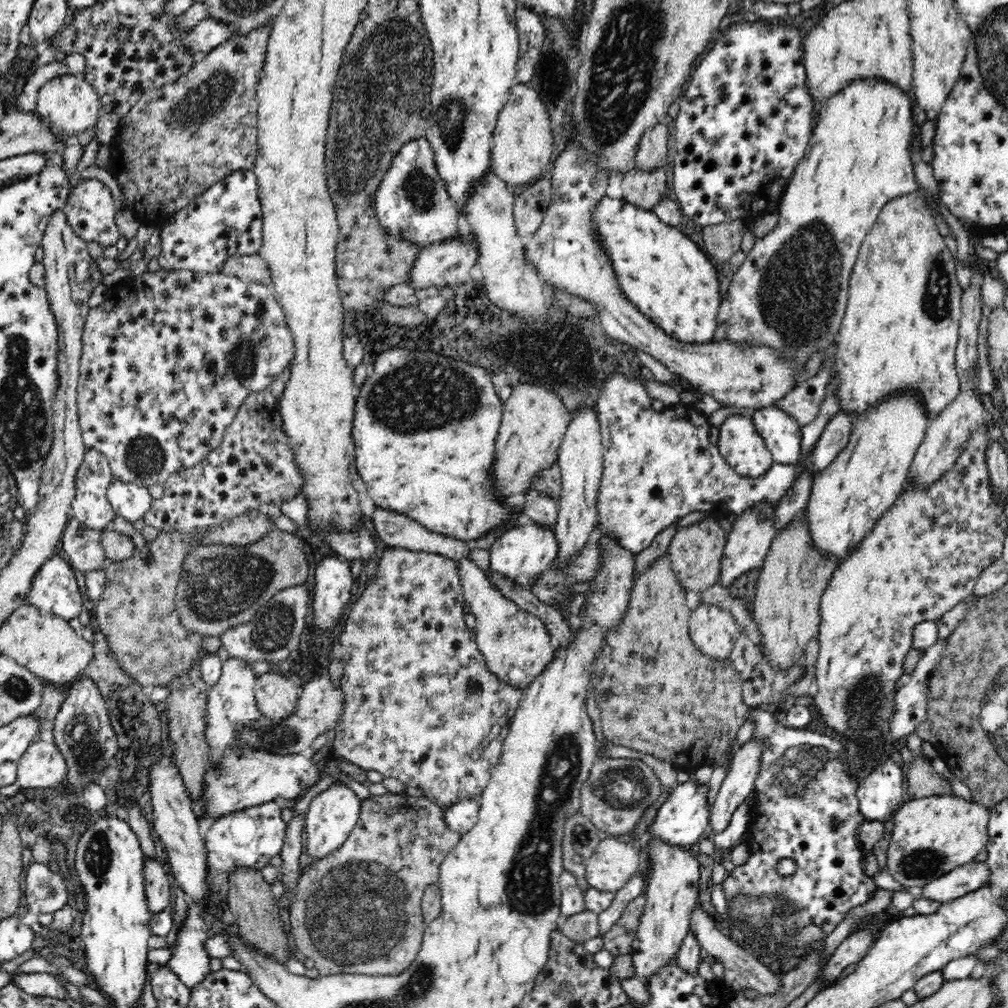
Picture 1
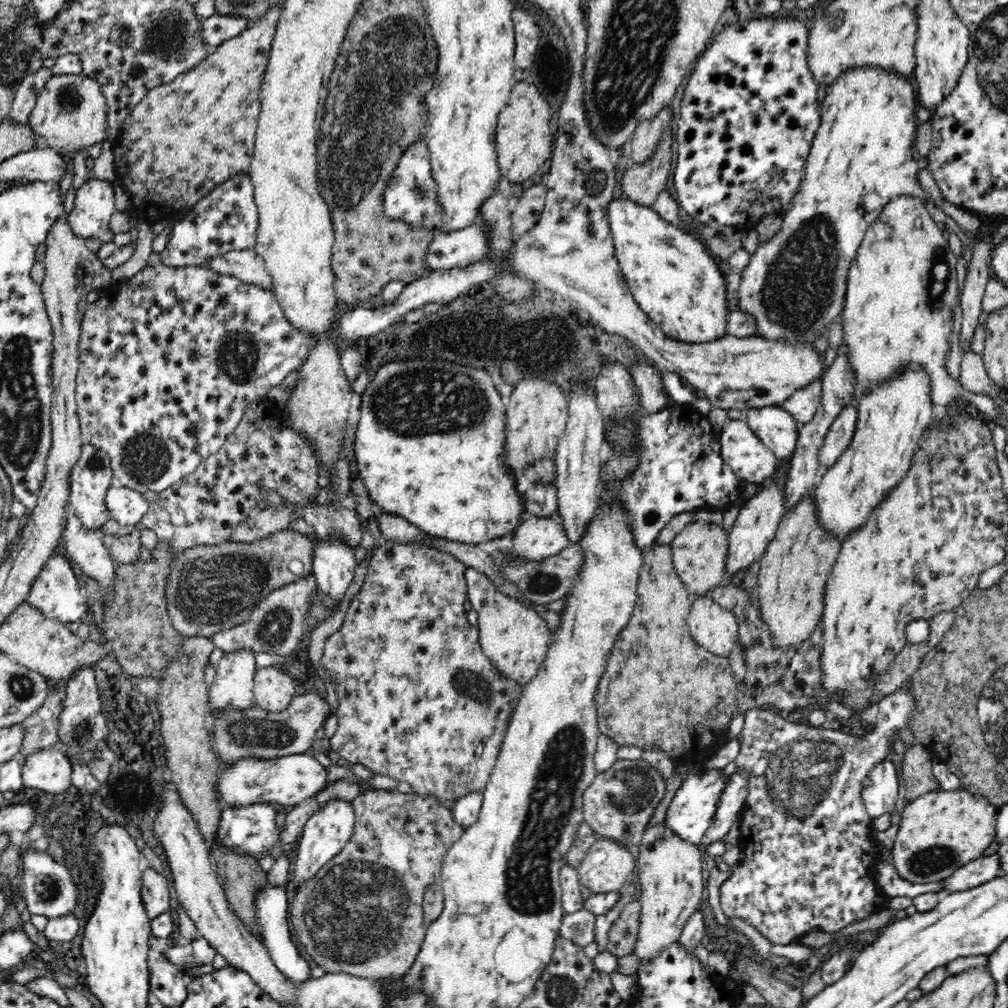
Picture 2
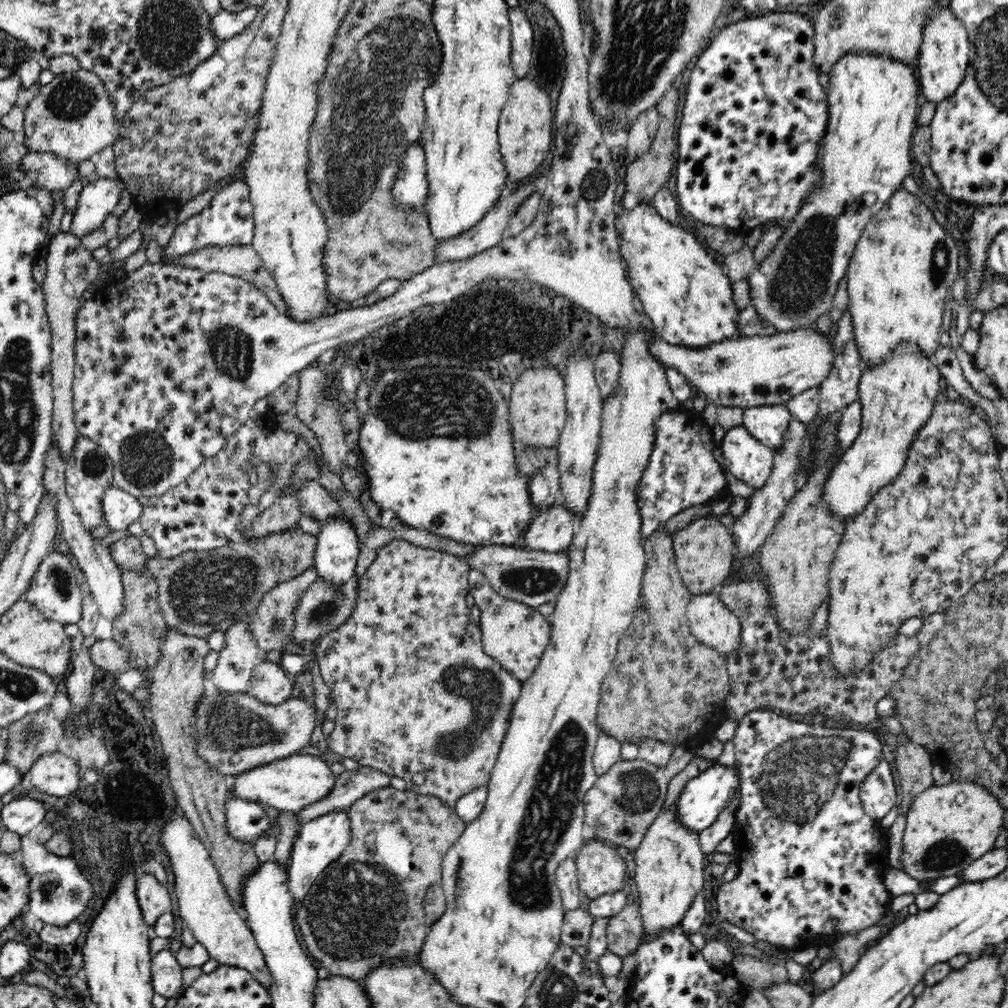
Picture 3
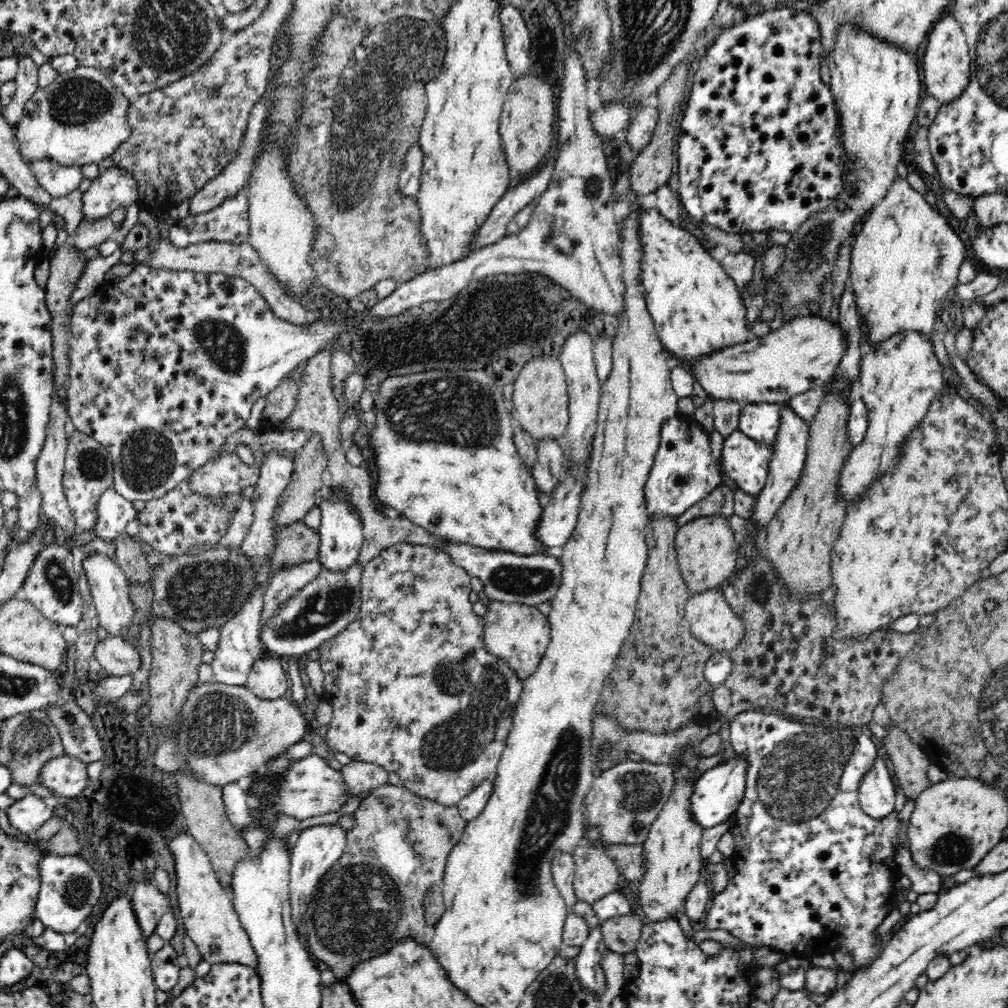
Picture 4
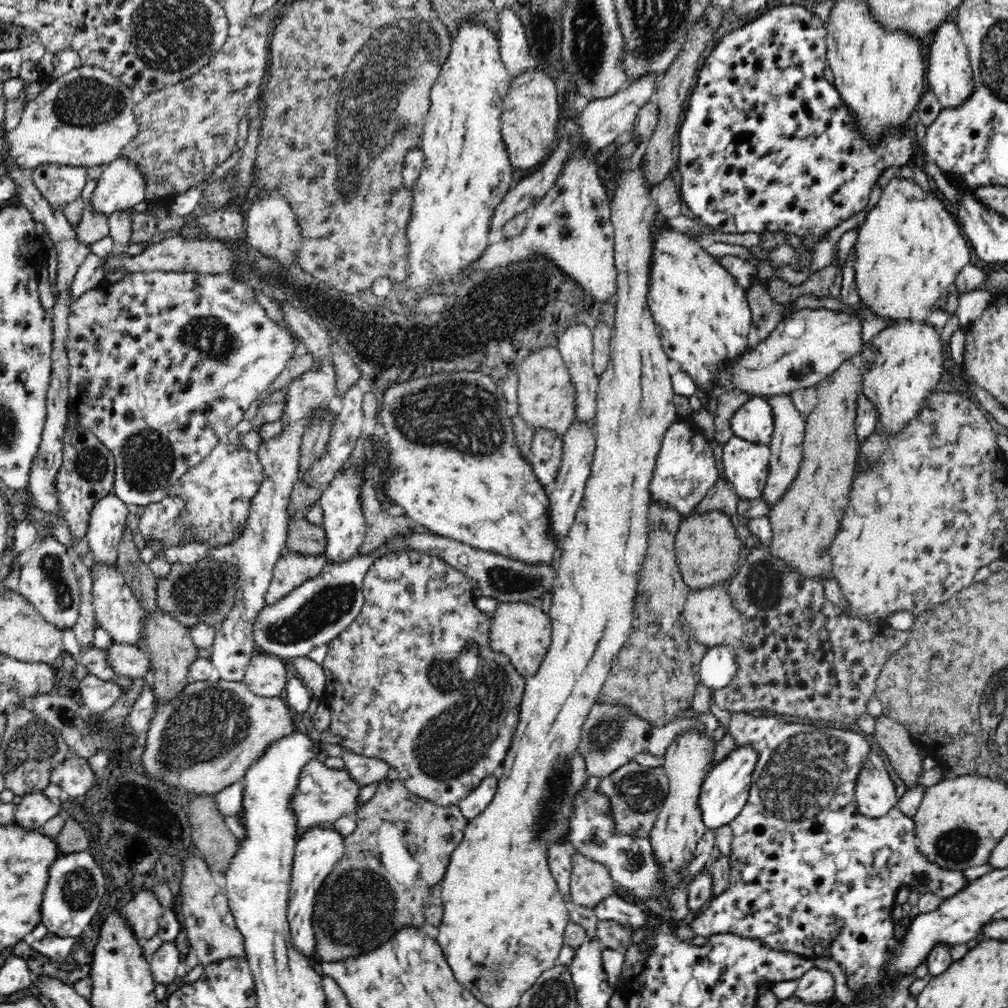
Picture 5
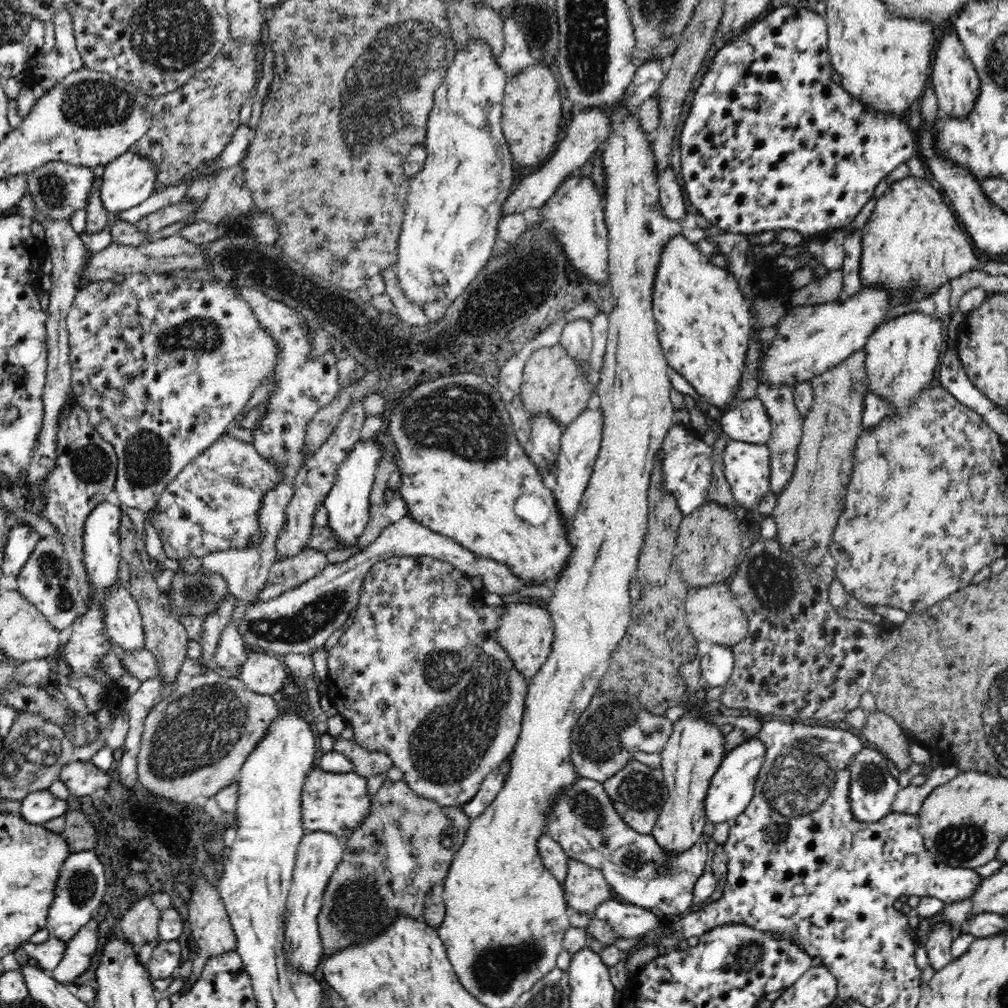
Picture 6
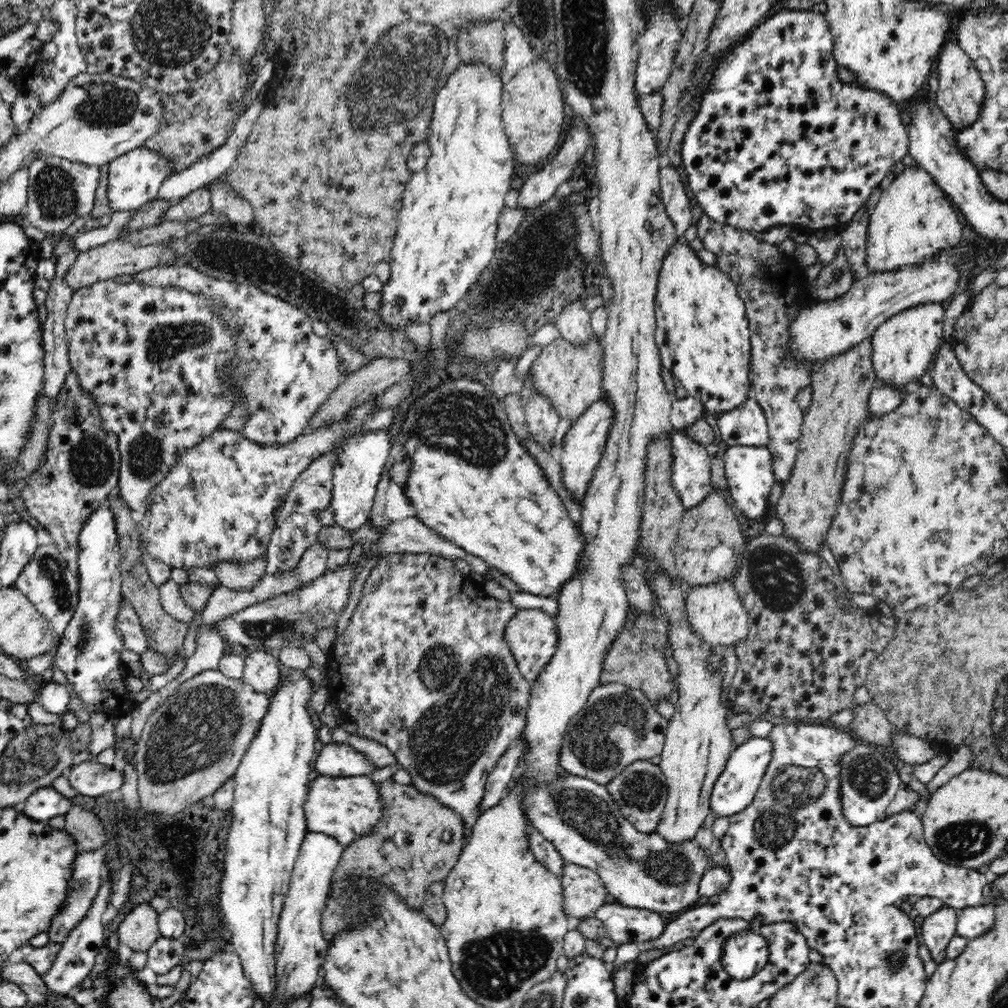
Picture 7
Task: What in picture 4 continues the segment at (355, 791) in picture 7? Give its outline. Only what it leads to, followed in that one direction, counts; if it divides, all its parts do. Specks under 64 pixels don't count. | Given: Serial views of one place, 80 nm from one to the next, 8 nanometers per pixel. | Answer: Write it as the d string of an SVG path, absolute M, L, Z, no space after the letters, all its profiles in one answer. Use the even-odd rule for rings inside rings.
M310 755L294 763L285 779L271 790L271 794L273 794L273 802L284 815L300 821L330 812L338 812L348 803L349 798L342 771L332 768L326 760L316 755Z

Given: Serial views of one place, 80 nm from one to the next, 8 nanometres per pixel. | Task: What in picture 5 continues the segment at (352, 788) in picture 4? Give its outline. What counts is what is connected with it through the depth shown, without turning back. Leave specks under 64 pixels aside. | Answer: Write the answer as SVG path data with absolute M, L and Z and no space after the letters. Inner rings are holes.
M341 746L345 769L350 773L354 780L357 780L362 787L372 782L380 782L386 778L390 765L376 758L366 757L356 754L347 748Z

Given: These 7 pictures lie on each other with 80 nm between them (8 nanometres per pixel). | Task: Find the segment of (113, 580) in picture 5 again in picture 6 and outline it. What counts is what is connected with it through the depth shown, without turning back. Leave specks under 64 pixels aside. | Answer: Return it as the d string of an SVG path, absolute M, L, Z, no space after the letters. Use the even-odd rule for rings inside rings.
M116 583L103 608L106 611L106 631L115 645L126 651L145 648L143 619L134 597L124 587Z

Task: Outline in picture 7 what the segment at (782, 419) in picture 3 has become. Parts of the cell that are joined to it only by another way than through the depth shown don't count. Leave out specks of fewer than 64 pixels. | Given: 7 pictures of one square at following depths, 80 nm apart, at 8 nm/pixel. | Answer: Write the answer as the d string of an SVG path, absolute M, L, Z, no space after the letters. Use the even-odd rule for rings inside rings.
M750 396L746 403L734 408L733 411L718 415L717 424L723 448L767 446L769 440L767 418L754 396Z

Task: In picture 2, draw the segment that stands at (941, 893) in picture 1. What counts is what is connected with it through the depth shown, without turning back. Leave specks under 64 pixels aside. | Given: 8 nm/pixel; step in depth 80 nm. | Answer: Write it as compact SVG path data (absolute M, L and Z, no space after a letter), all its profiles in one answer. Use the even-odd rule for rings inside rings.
M997 852L984 855L968 864L958 867L951 877L945 878L944 893L968 890L988 882L1001 874L1001 862Z

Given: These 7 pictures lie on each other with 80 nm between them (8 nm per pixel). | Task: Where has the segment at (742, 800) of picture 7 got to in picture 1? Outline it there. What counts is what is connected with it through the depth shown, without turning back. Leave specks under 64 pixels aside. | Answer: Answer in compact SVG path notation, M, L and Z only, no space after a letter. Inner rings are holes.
M689 780L676 784L671 791L669 798L659 808L657 819L650 827L653 836L667 840L670 844L681 844L692 846L704 837L704 831L709 825L712 805L708 804L708 782L705 784Z

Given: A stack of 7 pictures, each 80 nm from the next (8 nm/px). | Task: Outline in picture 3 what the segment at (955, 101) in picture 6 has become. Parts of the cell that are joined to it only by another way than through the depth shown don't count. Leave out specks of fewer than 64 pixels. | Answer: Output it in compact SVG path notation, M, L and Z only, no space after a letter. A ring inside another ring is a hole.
M934 8L924 28L922 45L916 61L921 94L930 102L939 103L950 98L967 76L970 63L968 32L949 8Z

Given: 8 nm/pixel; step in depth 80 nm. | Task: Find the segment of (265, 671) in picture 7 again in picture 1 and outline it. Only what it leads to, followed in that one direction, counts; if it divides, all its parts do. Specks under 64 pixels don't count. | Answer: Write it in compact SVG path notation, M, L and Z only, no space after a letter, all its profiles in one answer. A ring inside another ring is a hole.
M269 670L256 677L256 705L264 716L282 720L294 712L301 690L291 679Z

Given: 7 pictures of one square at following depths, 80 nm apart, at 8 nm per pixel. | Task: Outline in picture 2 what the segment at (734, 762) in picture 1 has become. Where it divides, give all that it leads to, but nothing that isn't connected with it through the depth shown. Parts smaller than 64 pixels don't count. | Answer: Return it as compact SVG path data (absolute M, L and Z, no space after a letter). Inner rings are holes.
M738 771L729 776L729 781L718 801L711 825L700 840L704 850L707 850L710 844L722 841L734 822L738 820L740 812L744 808L744 802L746 802L748 792L748 789L746 789L748 785L746 784L748 784L746 777Z

